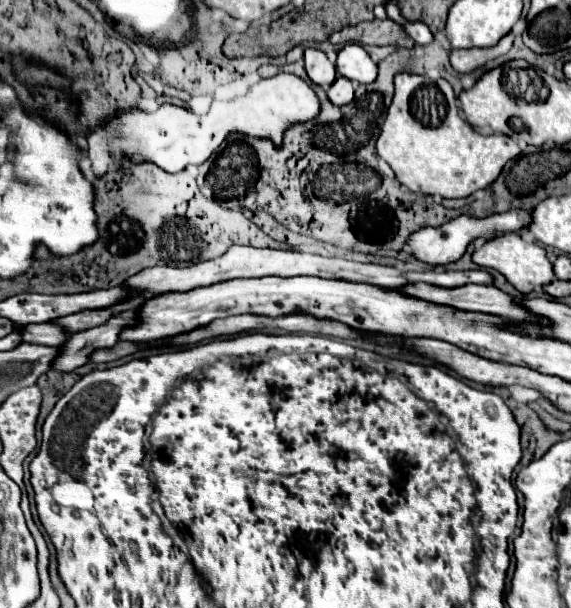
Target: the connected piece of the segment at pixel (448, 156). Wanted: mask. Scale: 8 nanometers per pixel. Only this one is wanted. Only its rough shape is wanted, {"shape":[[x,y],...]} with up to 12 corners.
{"shape":[[398,73],[376,153],[410,191],[460,199],[520,153],[480,135],[446,79]]}

